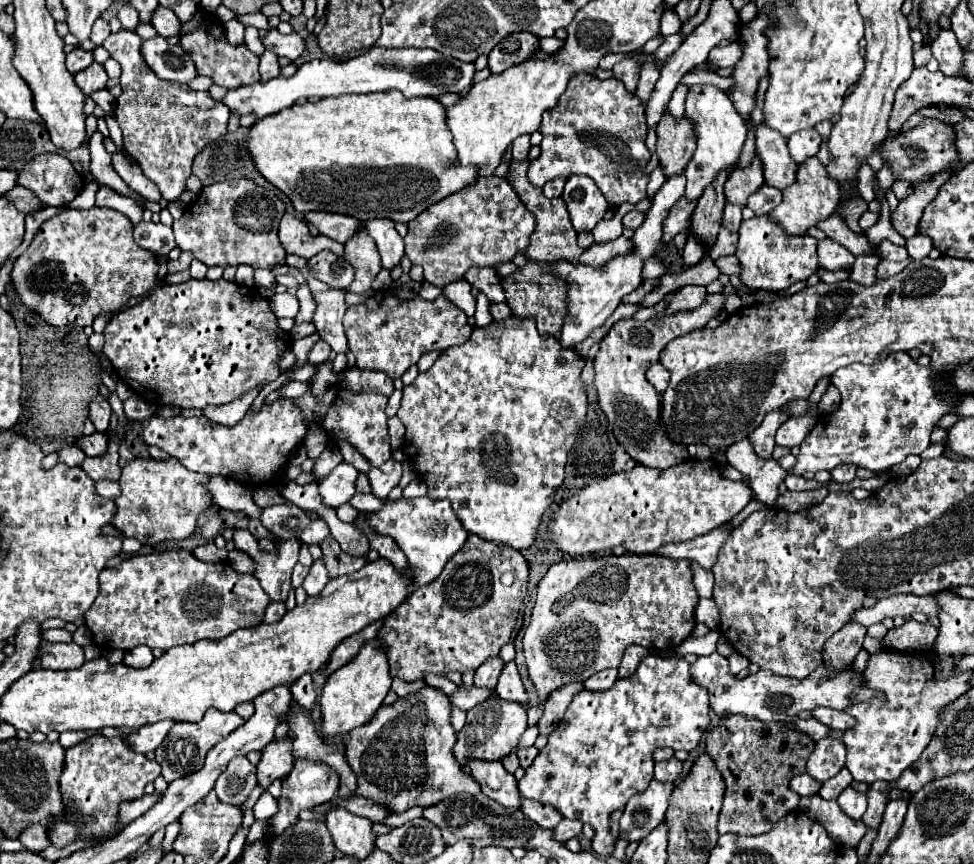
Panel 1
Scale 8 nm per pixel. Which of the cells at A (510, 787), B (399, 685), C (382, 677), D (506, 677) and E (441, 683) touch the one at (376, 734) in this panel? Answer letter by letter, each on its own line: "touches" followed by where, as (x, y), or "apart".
A: touches (476, 781)
B: touches (414, 692)
C: touches (366, 722)
D: apart
E: touches (440, 690)

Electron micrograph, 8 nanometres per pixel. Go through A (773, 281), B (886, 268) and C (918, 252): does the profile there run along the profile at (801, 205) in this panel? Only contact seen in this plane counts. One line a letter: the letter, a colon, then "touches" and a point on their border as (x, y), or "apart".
A: touches (782, 229)
B: apart
C: apart

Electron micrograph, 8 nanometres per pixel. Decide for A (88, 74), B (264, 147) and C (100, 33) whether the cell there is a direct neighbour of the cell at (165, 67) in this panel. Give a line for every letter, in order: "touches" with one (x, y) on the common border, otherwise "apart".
A: apart
B: apart
C: apart

